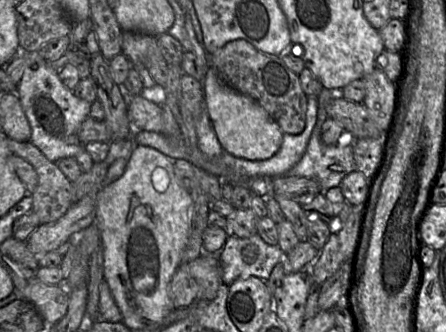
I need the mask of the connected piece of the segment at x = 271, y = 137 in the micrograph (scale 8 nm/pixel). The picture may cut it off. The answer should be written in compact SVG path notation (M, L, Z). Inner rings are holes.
M211 66L206 70L202 85L208 116L225 152L241 159L259 161L269 159L279 151L284 133L257 101L227 85Z

